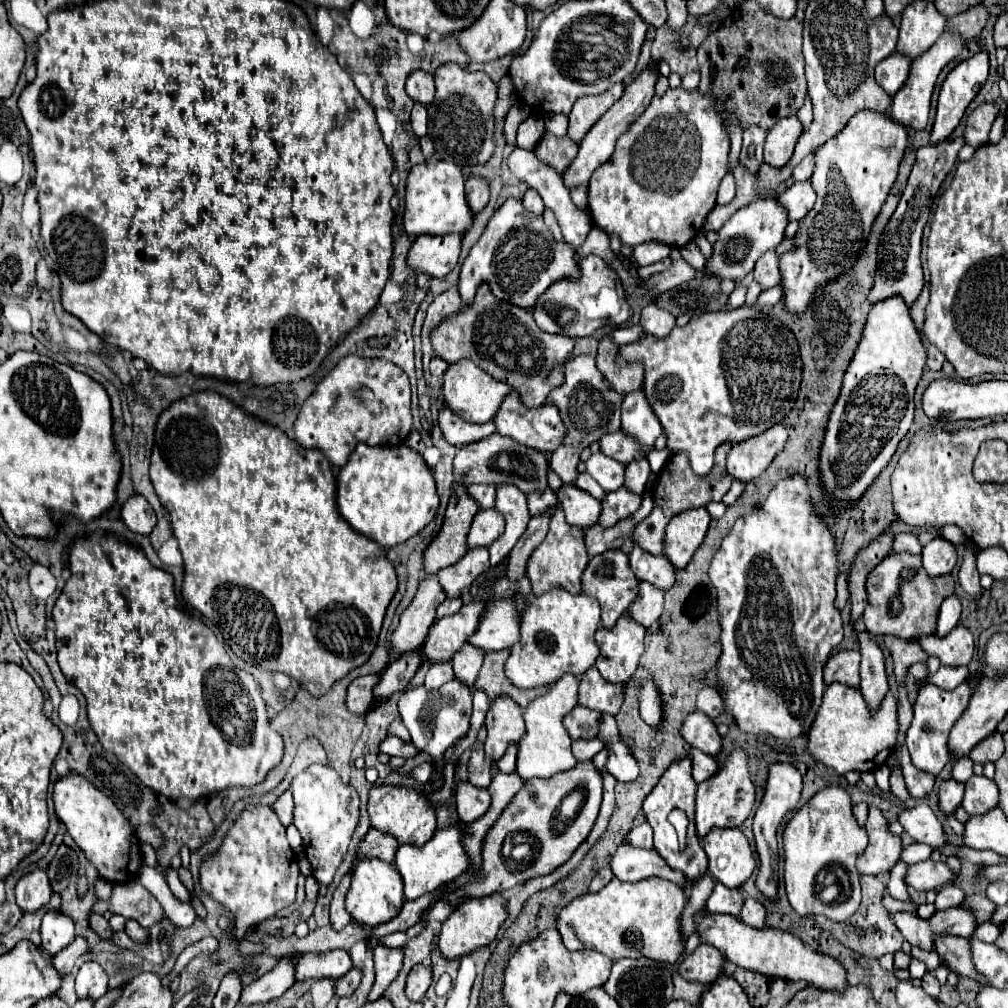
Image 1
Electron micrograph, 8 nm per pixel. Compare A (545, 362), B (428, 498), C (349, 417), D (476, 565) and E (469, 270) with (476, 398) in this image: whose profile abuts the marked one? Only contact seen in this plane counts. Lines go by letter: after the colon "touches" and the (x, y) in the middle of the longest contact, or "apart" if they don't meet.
A: touches (484, 370)
B: apart
C: apart
D: apart
E: apart

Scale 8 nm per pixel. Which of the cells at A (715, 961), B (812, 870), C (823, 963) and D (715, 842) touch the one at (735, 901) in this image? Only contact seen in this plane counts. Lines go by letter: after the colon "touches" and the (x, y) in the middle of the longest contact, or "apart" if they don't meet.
A: apart
B: apart
C: touches (722, 913)
D: touches (727, 886)

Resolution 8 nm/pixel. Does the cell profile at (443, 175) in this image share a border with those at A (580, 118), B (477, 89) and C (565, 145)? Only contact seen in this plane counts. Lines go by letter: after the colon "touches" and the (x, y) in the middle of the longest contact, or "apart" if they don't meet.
A: apart
B: touches (454, 164)
C: apart

